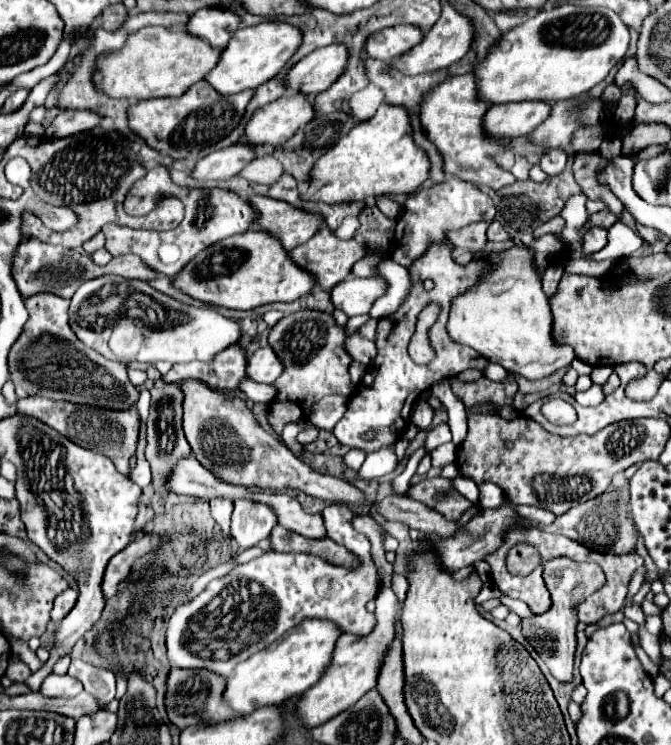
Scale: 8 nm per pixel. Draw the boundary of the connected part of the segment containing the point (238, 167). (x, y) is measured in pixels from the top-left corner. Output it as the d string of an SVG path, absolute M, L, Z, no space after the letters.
M236 143L200 159L192 171L192 177L202 181L230 179L230 177L236 177L254 157L256 157L256 145Z

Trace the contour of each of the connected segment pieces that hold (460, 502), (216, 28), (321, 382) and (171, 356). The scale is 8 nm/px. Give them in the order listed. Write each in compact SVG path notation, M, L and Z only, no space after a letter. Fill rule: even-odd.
M444 477L424 479L416 485L412 485L408 489L408 497L418 499L426 505L434 505L434 509L438 509L440 513L446 513L446 517L454 517L454 519L460 519L468 509L474 507L474 503L470 503L466 497L458 495L450 487L450 479L444 479Z
M208 7L208 9L200 9L198 13L194 13L186 29L192 35L198 35L210 45L222 49L228 45L230 37L236 33L238 27L240 27L240 17L234 11Z
M300 309L296 313L284 315L268 335L268 345L280 357L284 371L272 383L276 389L274 399L270 401L268 409L268 423L274 435L280 435L284 425L290 421L304 421L312 413L316 401L324 395L344 395L350 397L354 385L348 375L348 367L354 361L352 355L344 347L346 331L344 327L336 325L332 313L314 311L314 309Z
M102 275L102 277L82 283L72 297L70 325L76 333L76 337L80 337L80 341L84 345L92 347L94 351L102 353L108 359L118 359L110 351L108 339L110 339L114 327L122 319L132 321L136 327L140 327L140 331L144 335L144 345L140 349L140 355L136 355L136 361L146 361L146 363L156 363L156 361L188 363L194 359L208 363L220 351L240 343L240 339L242 339L240 325L236 321L220 315L216 307L184 305L184 303L156 291L146 281L138 281L138 279L128 281L118 275ZM174 313L186 313L188 321L174 323Z

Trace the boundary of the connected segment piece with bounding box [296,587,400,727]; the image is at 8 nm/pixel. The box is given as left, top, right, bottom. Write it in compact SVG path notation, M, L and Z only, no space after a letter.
M390 587L380 589L380 593L376 597L374 615L376 615L376 625L368 635L356 637L352 633L346 633L338 639L338 645L334 649L334 661L330 663L330 669L322 675L322 681L318 681L318 685L308 689L302 695L302 699L298 701L296 715L304 727L322 725L324 721L342 713L342 709L352 707L360 697L364 697L370 689L376 687L382 659L386 657L386 653L392 647L392 641L396 637L396 617L400 615L398 599Z

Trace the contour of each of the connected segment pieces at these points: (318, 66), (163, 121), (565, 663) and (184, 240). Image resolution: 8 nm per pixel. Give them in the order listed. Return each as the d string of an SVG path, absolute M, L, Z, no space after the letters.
M342 43L316 49L288 71L286 83L292 91L314 97L326 91L344 73L348 59L348 47Z
M198 81L182 97L144 99L132 105L128 109L130 129L144 137L146 143L162 155L170 155L174 159L192 159L202 149L218 143L238 127L252 95L254 89L246 89L234 95L222 95L208 81Z
M554 557L542 563L544 567L544 581L552 593L552 609L534 615L530 619L522 619L522 633L530 641L530 645L538 651L542 661L548 665L552 675L558 681L572 681L572 667L574 667L574 651L576 651L576 625L578 617L574 605L596 593L604 583L604 571L600 565L594 563L578 563L570 557Z
M158 167L158 169L148 171L146 177L142 181L138 181L138 185L134 185L132 189L136 189L138 193L142 193L146 197L146 205L154 205L156 197L160 197L160 195L174 193L174 197L182 199L182 203L186 205L186 217L172 231L148 231L148 229L104 225L102 233L106 235L106 249L114 257L134 253L134 255L142 257L142 261L146 265L150 265L154 271L158 271L162 275L170 275L170 277L178 275L182 271L182 265L188 265L206 247L230 237L230 235L248 231L252 227L252 223L258 219L252 205L244 197L240 197L238 193L226 191L226 189L208 189L206 191L206 189L178 187L170 179L170 173L166 167Z

